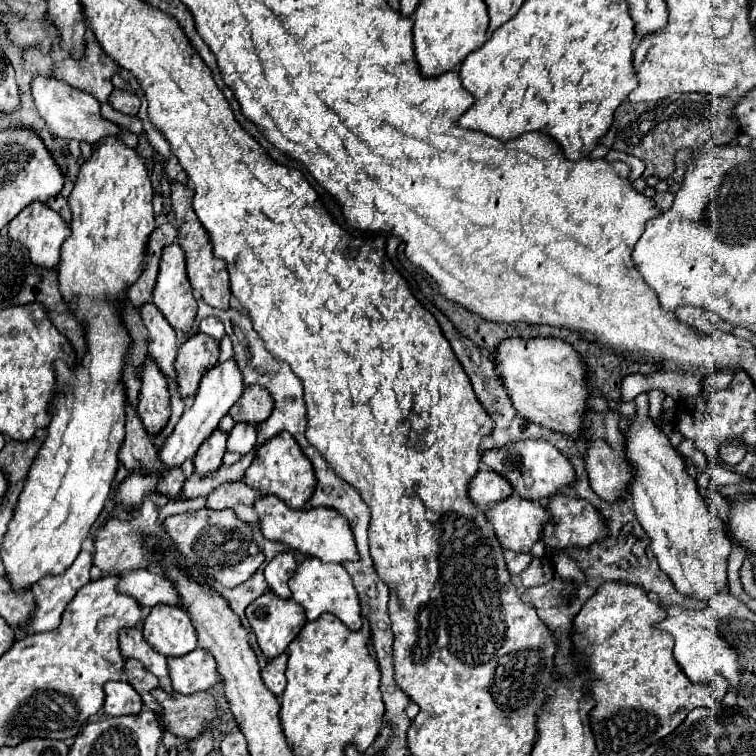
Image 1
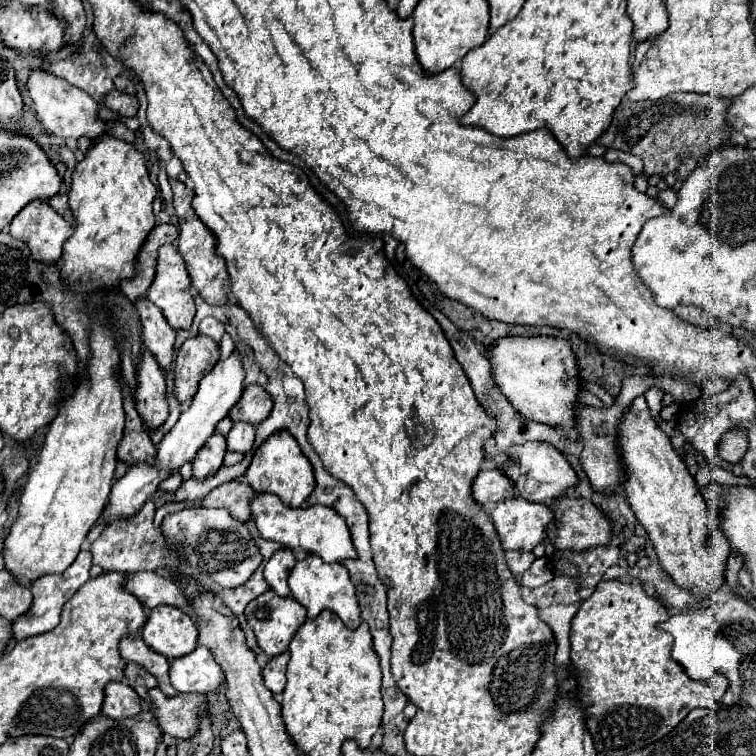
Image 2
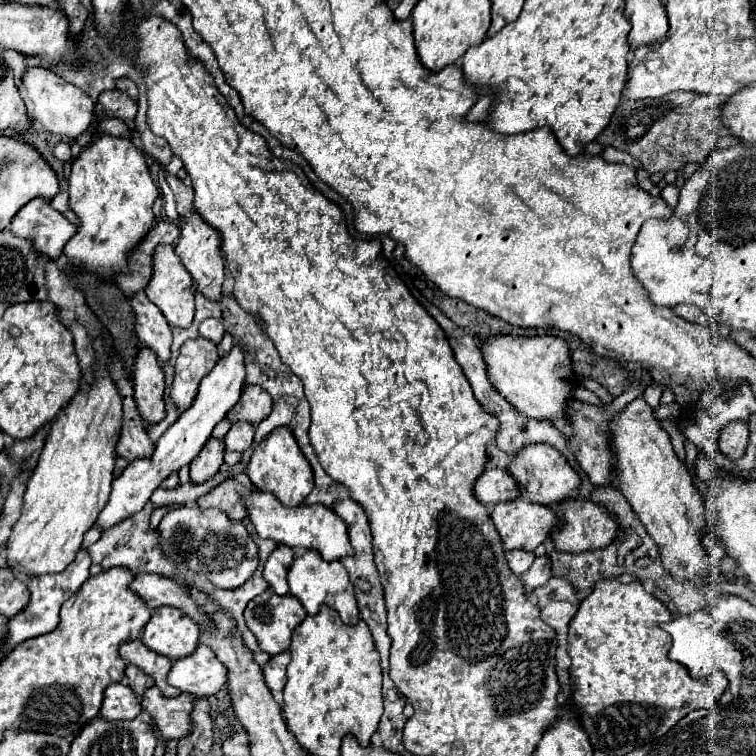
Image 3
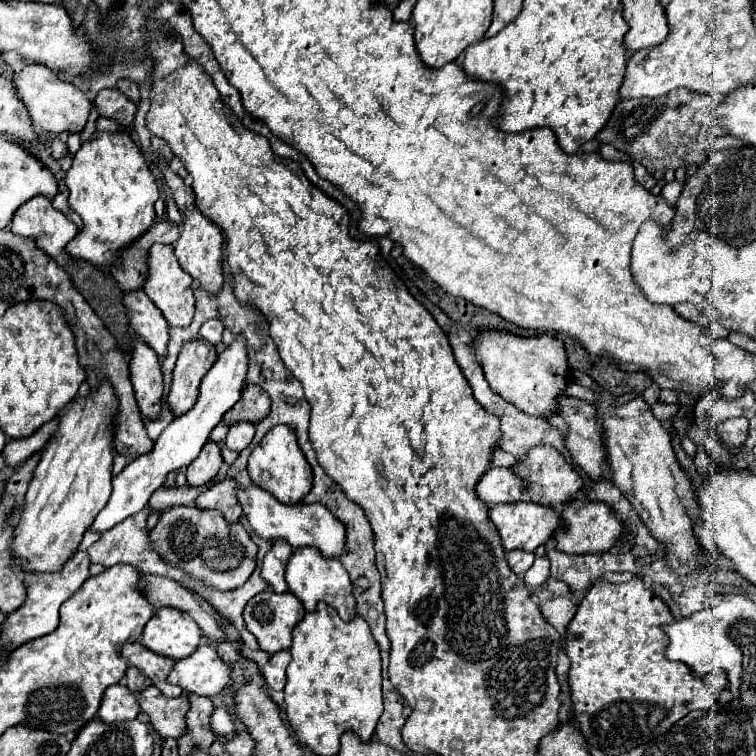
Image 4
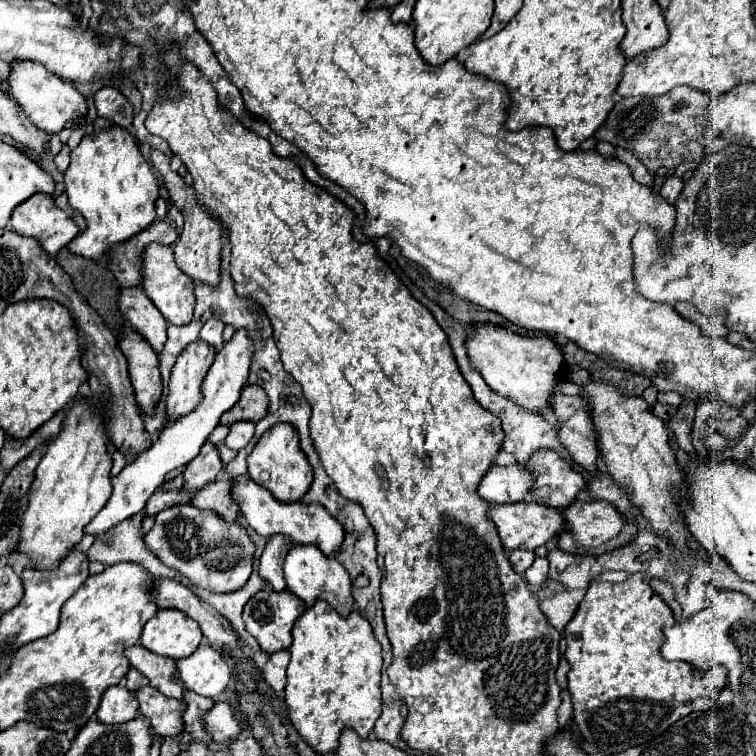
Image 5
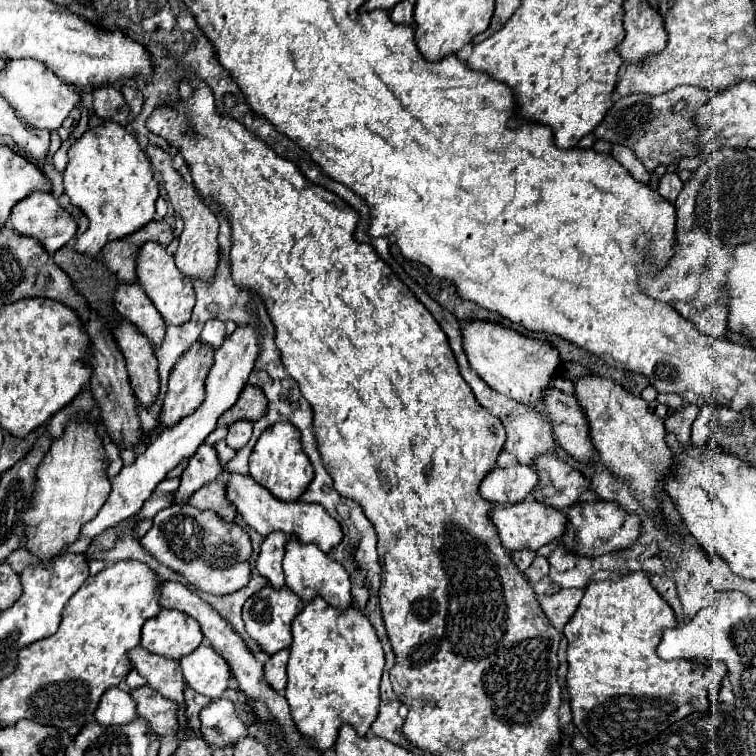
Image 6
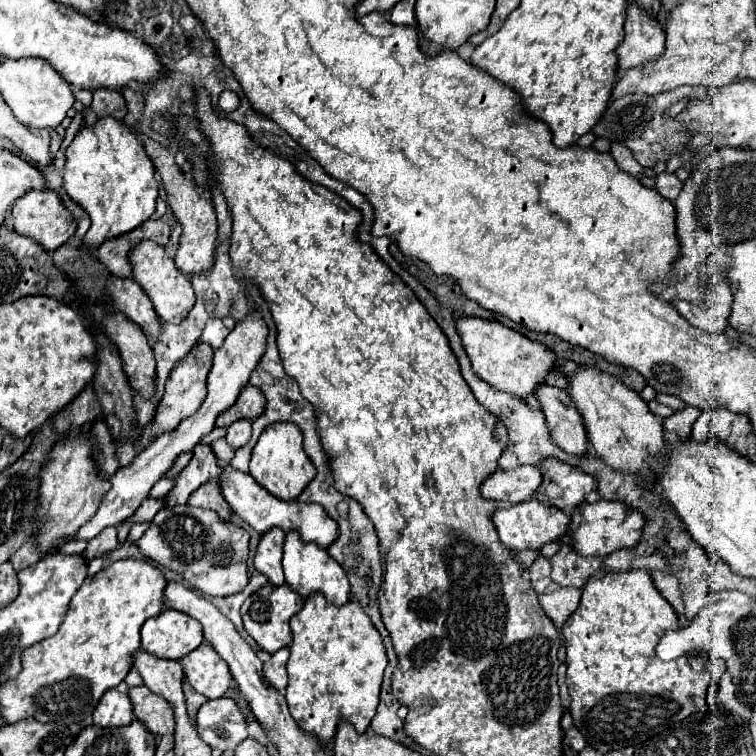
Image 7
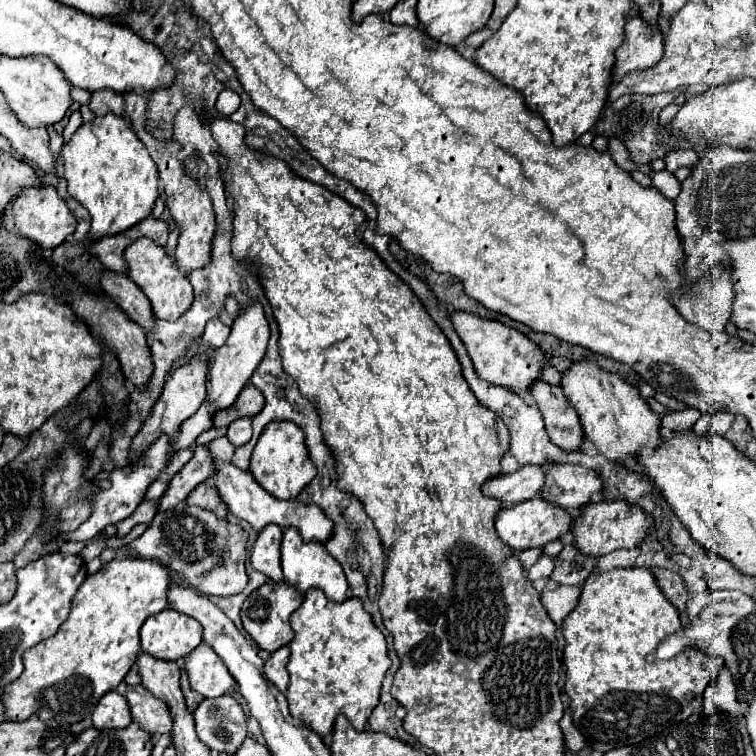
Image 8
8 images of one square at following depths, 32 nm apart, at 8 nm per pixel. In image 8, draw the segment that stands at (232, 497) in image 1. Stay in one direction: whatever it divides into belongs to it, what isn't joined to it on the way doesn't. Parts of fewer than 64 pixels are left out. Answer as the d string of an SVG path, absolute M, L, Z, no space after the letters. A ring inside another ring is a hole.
M208 482L198 484L198 486L188 494L186 502L188 502L188 504L194 504L194 506L200 506L200 508L204 508L204 510L210 510L210 512L214 512L218 518L226 518L226 512L228 512L228 510L226 510L226 504L220 500L220 496L216 496L212 484L208 484Z

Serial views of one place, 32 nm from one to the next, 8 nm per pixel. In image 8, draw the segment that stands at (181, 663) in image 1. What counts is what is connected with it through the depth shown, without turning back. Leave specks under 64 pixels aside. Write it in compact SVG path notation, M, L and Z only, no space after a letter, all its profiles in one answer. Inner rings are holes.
M200 644L186 656L184 668L192 688L206 698L224 696L230 688L236 686L234 676L228 672L220 656L206 644Z

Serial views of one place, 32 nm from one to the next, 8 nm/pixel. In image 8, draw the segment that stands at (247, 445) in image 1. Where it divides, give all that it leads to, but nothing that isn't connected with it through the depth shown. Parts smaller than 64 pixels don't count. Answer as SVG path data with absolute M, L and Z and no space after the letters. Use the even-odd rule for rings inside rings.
M238 418L228 426L228 440L234 446L242 446L252 438L252 418Z

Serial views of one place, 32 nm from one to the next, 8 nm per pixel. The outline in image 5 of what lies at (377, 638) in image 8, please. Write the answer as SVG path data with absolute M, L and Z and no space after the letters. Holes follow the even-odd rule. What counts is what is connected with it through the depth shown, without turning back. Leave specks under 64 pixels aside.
M316 600L304 614L294 622L292 628L294 642L290 646L290 664L288 664L288 684L284 700L288 704L290 722L300 734L300 738L314 748L318 754L336 750L338 736L344 726L350 726L366 738L374 722L380 716L380 672L382 672L382 646L376 640L370 622L360 612L350 612L346 618L330 608L324 600Z

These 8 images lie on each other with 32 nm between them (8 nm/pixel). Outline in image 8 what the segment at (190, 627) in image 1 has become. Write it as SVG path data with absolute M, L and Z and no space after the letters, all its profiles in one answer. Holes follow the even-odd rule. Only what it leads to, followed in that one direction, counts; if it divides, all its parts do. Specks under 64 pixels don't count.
M172 608L150 616L140 630L142 652L160 660L182 660L202 642L202 628Z

